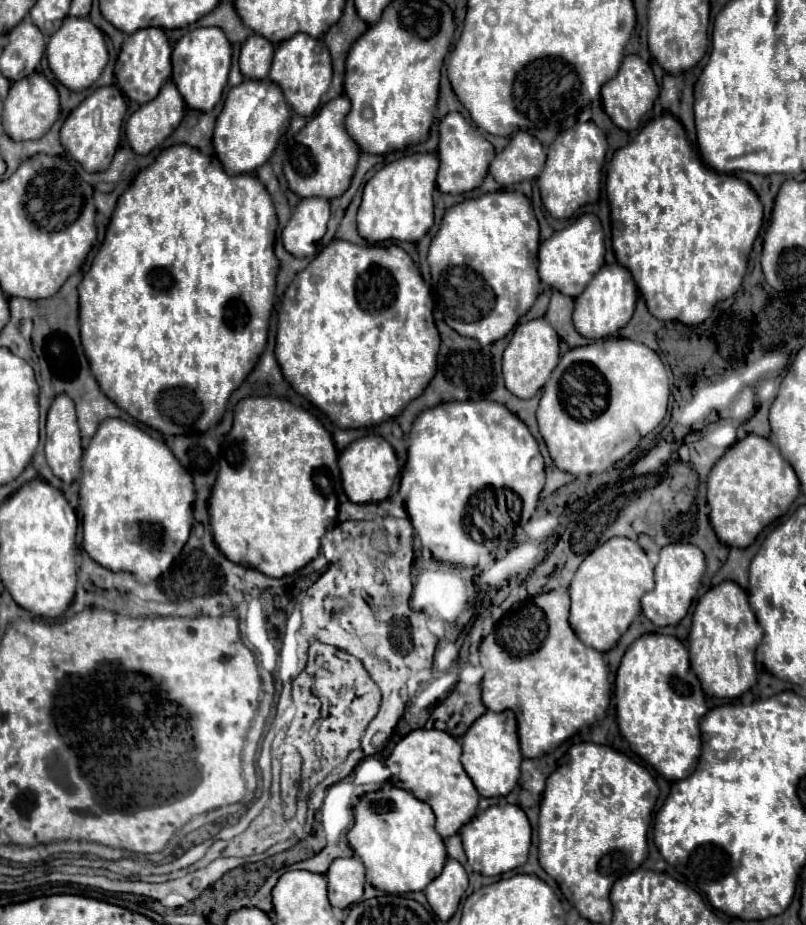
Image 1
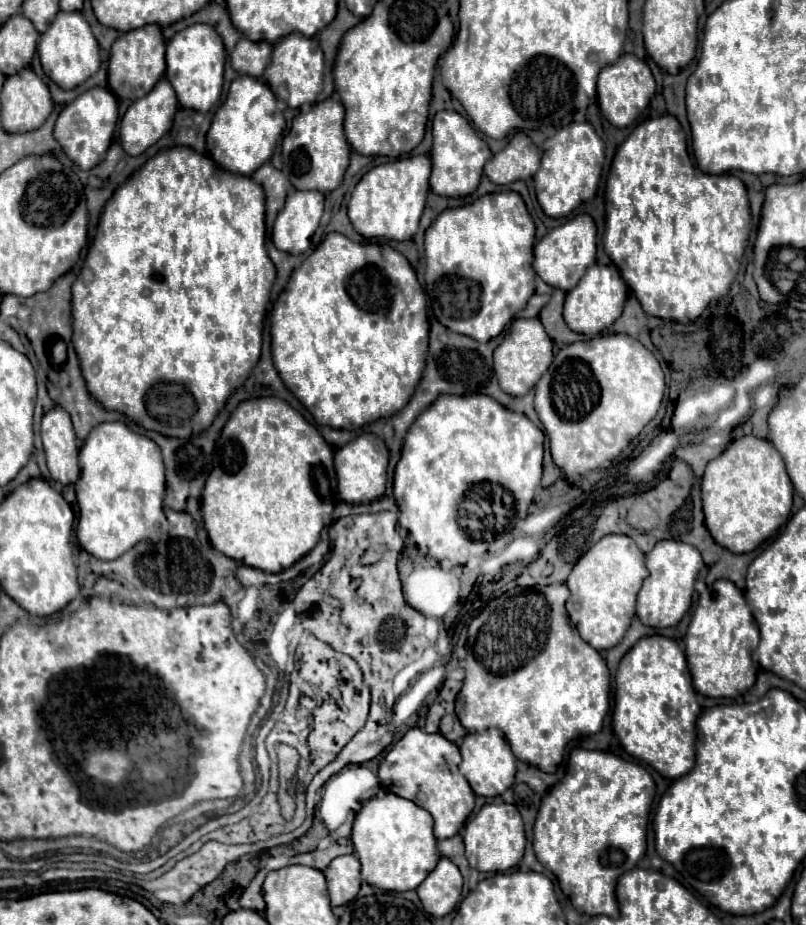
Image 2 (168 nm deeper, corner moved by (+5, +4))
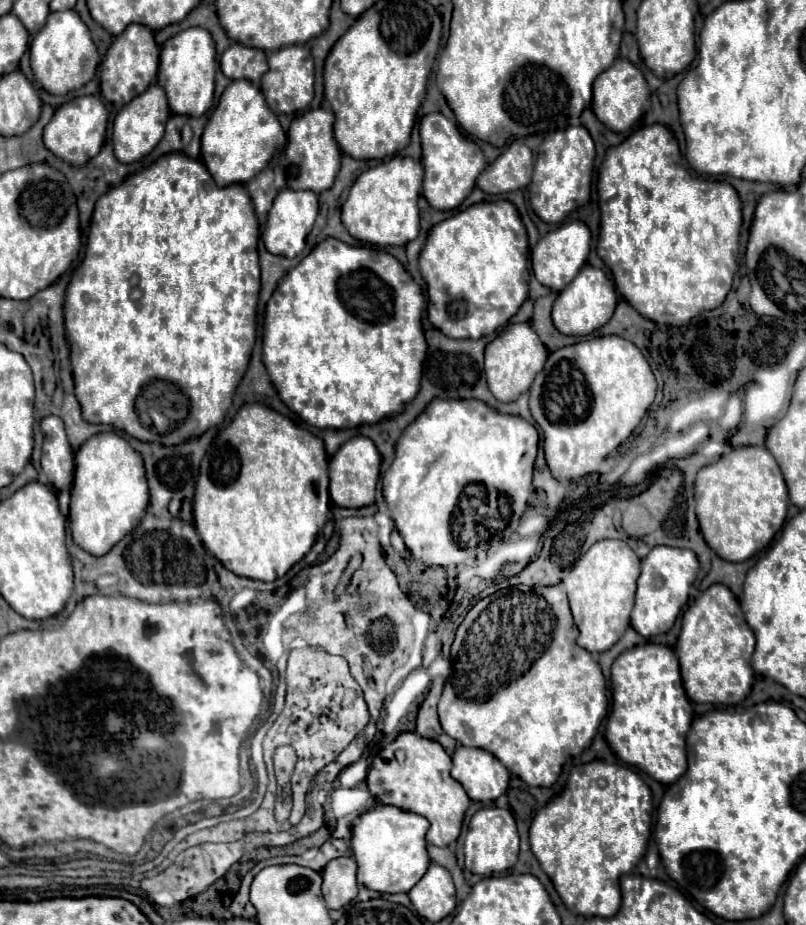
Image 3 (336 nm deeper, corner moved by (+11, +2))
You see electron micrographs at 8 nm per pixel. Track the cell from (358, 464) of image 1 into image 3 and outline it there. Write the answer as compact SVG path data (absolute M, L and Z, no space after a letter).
M355 436L347 440L329 462L329 478L331 478L329 494L333 502L341 508L363 508L363 506L373 504L375 486L379 480L379 466L381 466L381 456L373 440L365 436Z

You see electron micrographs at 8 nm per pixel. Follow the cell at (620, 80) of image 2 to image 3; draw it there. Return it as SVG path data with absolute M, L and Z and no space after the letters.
M617 58L615 64L605 70L593 84L591 108L599 122L603 122L613 132L627 132L643 114L645 104L649 102L649 86L639 68L635 68L629 60Z

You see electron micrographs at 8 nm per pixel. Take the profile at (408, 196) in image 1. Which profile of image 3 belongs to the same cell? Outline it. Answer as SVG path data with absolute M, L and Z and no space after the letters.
M393 156L391 160L365 170L349 190L345 204L341 206L341 222L347 232L375 246L405 246L419 234L419 210L417 200L421 194L423 168L409 156Z

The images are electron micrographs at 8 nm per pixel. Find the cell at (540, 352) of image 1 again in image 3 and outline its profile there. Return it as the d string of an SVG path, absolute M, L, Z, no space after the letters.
M529 322L507 324L485 348L485 376L491 394L501 402L513 402L533 384L537 372L541 372L547 360L547 348L541 344Z

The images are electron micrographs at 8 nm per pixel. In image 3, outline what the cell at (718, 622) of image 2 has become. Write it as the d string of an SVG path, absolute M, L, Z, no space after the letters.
M723 584L709 586L683 614L683 628L675 648L689 700L697 704L741 704L753 686L753 648L753 630L747 626L733 592Z

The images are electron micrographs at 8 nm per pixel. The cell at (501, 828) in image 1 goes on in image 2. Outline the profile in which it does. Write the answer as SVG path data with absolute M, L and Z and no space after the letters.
M505 802L485 804L475 818L467 820L463 828L463 842L465 842L467 858L475 870L505 872L515 868L523 858L523 850L527 842L519 810L513 804L505 804Z

